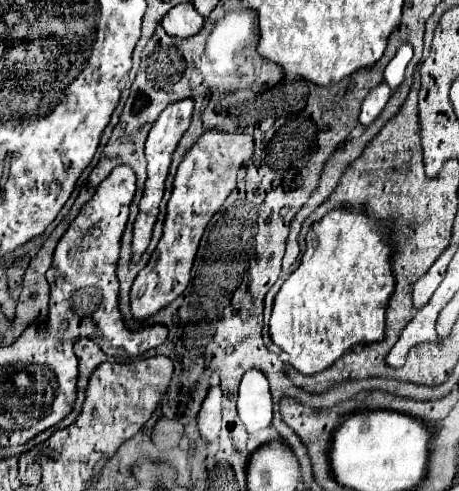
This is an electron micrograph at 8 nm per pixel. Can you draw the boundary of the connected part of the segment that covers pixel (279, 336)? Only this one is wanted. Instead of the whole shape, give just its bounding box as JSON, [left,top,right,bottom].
[269,210,395,374]

